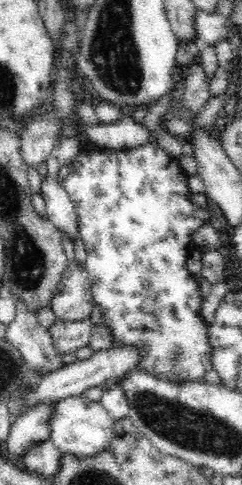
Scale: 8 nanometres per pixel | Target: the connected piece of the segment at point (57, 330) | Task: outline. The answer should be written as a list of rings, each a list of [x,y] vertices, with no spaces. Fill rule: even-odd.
[[[58,318],[48,330],[51,333],[51,339],[53,339],[53,346],[62,356],[65,353],[76,353],[79,348],[89,346],[93,326],[91,319],[71,322]]]

